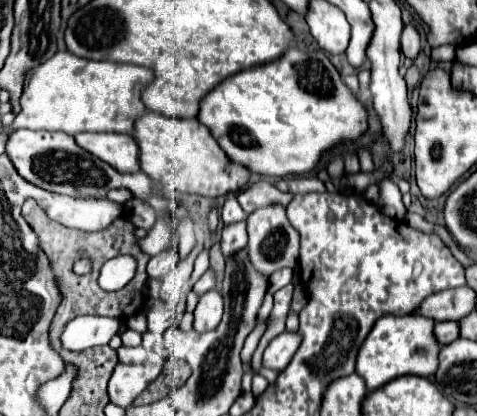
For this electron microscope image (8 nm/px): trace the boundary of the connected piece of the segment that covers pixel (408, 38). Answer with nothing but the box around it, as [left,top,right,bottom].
[400,24,420,58]

